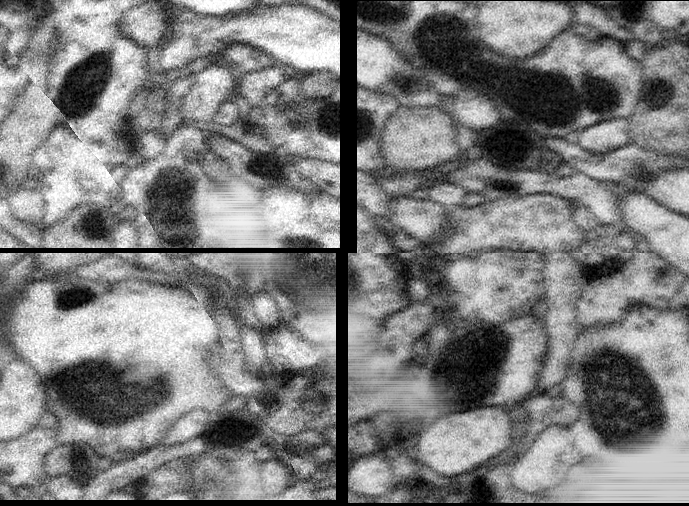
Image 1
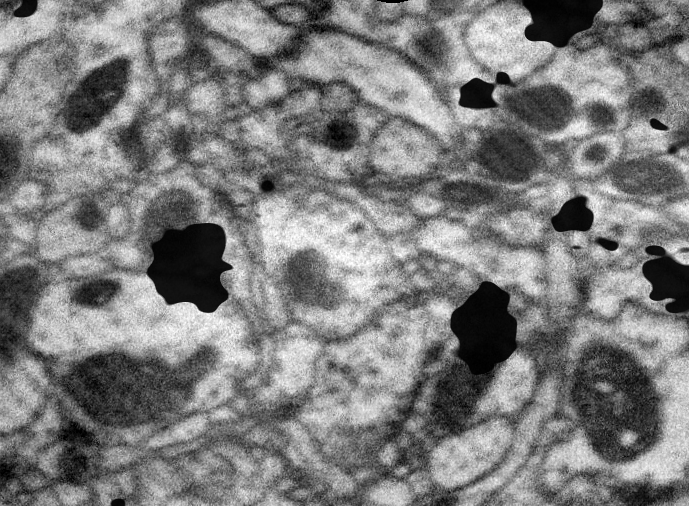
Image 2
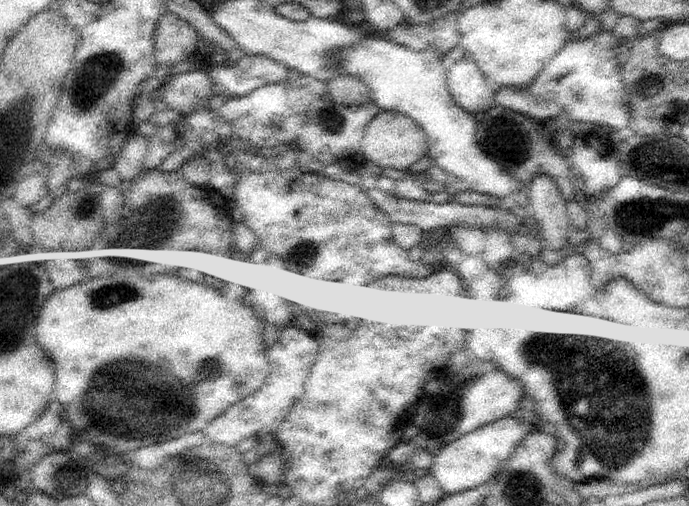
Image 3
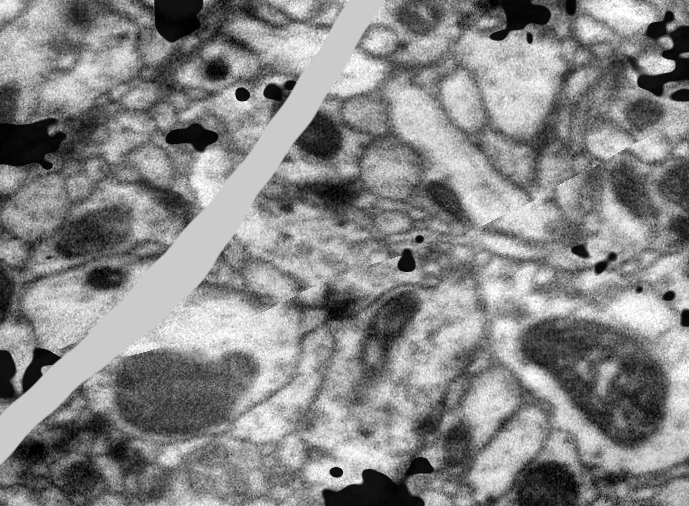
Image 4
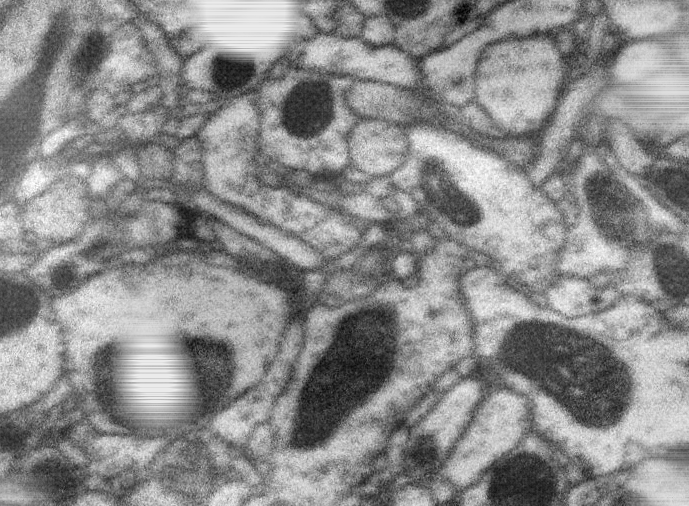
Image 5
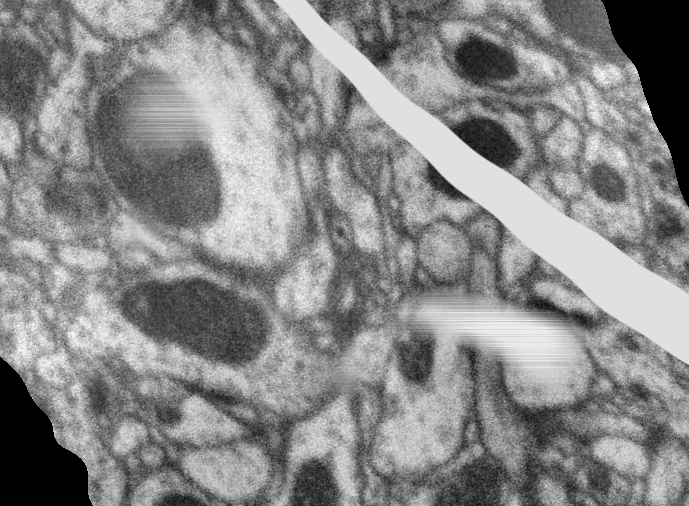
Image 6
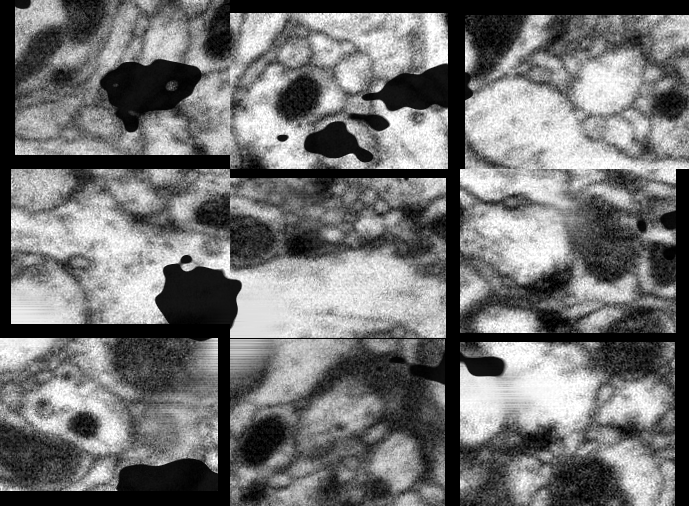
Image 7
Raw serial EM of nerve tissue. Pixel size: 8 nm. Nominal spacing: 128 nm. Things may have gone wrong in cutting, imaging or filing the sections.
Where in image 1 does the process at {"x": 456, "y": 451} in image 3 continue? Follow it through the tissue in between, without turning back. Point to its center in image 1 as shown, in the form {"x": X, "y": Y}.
{"x": 460, "y": 441}

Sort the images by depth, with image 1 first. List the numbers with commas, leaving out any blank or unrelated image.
1, 2, 3, 4, 5, 6, 7

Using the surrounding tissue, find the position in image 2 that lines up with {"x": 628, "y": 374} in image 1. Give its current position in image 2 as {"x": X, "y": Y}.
{"x": 633, "y": 388}

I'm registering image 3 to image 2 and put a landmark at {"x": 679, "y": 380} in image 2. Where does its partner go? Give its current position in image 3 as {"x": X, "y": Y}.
{"x": 678, "y": 390}

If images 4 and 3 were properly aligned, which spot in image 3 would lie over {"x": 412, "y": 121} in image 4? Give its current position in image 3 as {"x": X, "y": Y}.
{"x": 408, "y": 95}

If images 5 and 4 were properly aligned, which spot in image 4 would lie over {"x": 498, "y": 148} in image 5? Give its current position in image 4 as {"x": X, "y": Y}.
{"x": 505, "y": 169}

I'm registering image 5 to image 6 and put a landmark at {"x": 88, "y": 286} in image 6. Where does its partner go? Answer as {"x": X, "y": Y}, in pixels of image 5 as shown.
{"x": 266, "y": 485}

